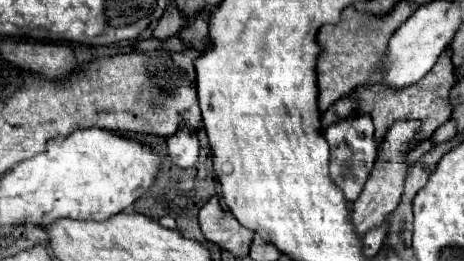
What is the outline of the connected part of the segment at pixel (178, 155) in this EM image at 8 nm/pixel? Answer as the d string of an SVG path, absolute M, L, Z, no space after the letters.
M180 127L176 135L166 139L168 145L168 157L178 167L192 167L198 159L198 137L196 133L190 133L186 127Z

